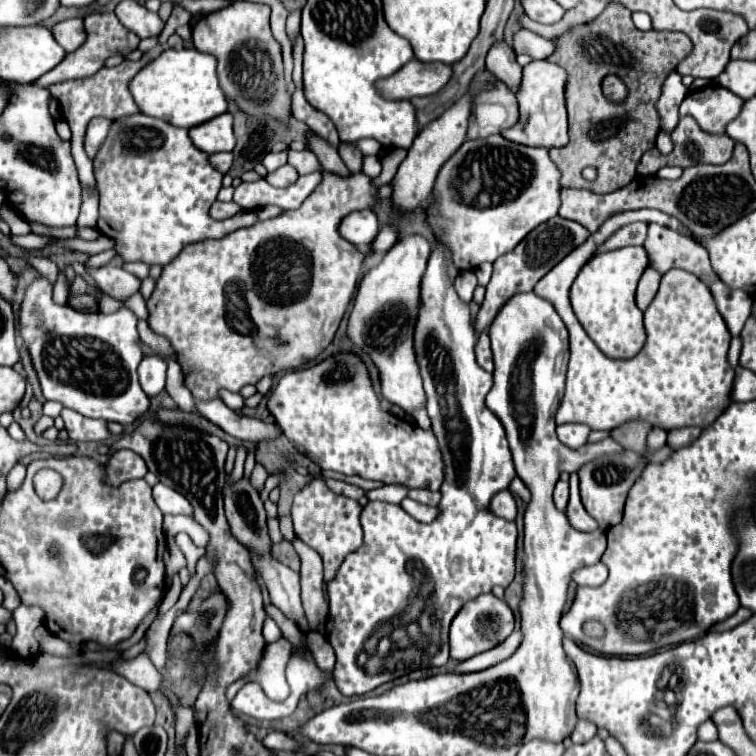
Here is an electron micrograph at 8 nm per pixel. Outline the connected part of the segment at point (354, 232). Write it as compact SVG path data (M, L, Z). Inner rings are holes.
M372 210L348 214L340 224L340 234L358 248L368 248L380 232L378 216Z

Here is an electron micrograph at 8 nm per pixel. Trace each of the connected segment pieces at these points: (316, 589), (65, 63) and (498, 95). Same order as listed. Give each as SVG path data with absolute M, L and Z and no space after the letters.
M292 540L300 559L301 601L306 618L312 626L328 614L328 604L323 592L323 562L318 552L302 544L302 540Z
M106 12L106 14L90 14L88 18L84 18L84 26L86 26L86 34L88 34L86 42L84 42L76 52L68 54L68 56L62 60L62 64L58 64L56 68L52 68L52 72L40 76L40 80L36 80L34 86L48 88L50 84L58 84L58 82L64 82L64 80L80 80L80 78L88 78L88 76L96 74L100 68L104 68L104 62L106 62L110 56L114 56L114 54L122 54L122 56L126 56L126 54L130 54L132 50L138 48L140 38L138 38L132 30L124 28L124 26L120 24L120 20L116 18L114 12Z
M496 80L494 90L480 92L476 96L468 138L486 138L502 134L502 130L512 128L518 118L520 110L516 96L500 80Z

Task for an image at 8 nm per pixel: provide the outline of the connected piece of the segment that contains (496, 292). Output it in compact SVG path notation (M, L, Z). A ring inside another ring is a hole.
M552 218L540 226L536 226L512 252L500 256L500 260L494 262L494 274L490 284L486 286L486 300L480 306L480 312L476 316L476 330L478 334L482 330L486 330L490 326L490 320L494 320L494 316L500 310L500 304L504 304L504 300L508 300L510 296L518 294L518 292L528 292L534 288L534 284L548 274L562 258L566 258L574 248L578 248L580 244L584 244L584 240L588 240L590 232L572 220L566 218Z

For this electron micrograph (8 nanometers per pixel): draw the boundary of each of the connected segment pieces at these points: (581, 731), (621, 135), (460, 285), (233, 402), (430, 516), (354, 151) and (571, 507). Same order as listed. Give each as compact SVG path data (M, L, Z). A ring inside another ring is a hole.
M578 718L578 722L576 722L576 728L574 728L574 732L572 732L572 742L586 742L588 738L592 738L596 734L596 724L590 724L588 720L582 720L582 718Z
M608 4L608 8L596 20L564 34L562 38L556 40L556 44L558 50L548 60L560 64L570 74L566 86L570 142L564 148L550 150L550 158L562 170L560 184L564 188L590 188L596 194L608 194L618 188L624 188L634 180L636 164L642 158L642 154L656 146L656 136L660 132L660 116L656 110L656 102L660 98L662 84L668 78L668 74L674 72L676 66L692 52L692 40L682 32L656 32L656 30L640 32L632 24L628 8L622 8L620 4ZM608 74L618 76L626 84L628 96L624 102L612 102L604 96L602 80ZM586 166L594 166L598 170L598 178L594 182L582 178L582 170Z
M460 272L456 276L456 292L458 296L464 300L464 302L470 302L472 300L472 294L474 294L474 288L478 286L478 280L476 280L476 274L474 272Z
M220 390L220 392L218 392L218 396L220 396L220 400L222 400L222 402L224 402L228 408L232 408L232 410L236 410L236 412L244 408L244 398L242 398L240 394Z
M404 498L400 506L402 506L408 514L412 514L418 522L432 522L432 520L436 518L436 510L438 510L438 508L432 508L432 506L414 502L412 498Z
M342 142L340 144L340 148L338 148L338 154L340 154L340 158L344 160L344 164L350 168L350 172L362 172L362 154L360 154L360 150L358 148L354 148L352 144L346 144L346 142Z
M570 474L570 502L566 508L566 516L570 520L570 524L580 530L580 532L594 532L598 528L596 520L584 510L582 502L580 502L580 492L578 492L578 474Z

